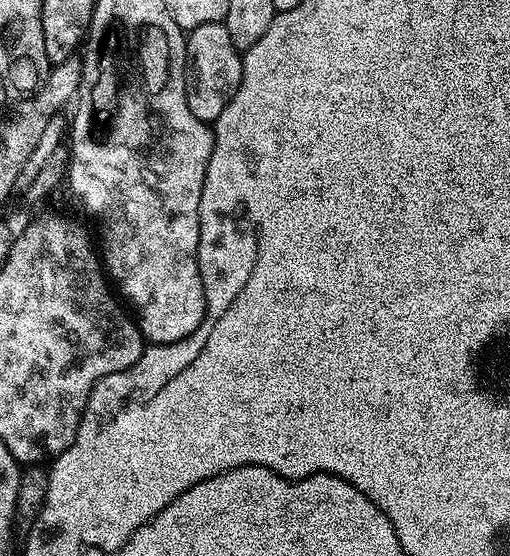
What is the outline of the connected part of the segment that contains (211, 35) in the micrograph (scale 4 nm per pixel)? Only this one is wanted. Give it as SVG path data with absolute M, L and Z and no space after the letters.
M209 22L186 33L187 37L187 101L193 118L213 122L233 98L243 73L240 49L233 46L226 23Z

